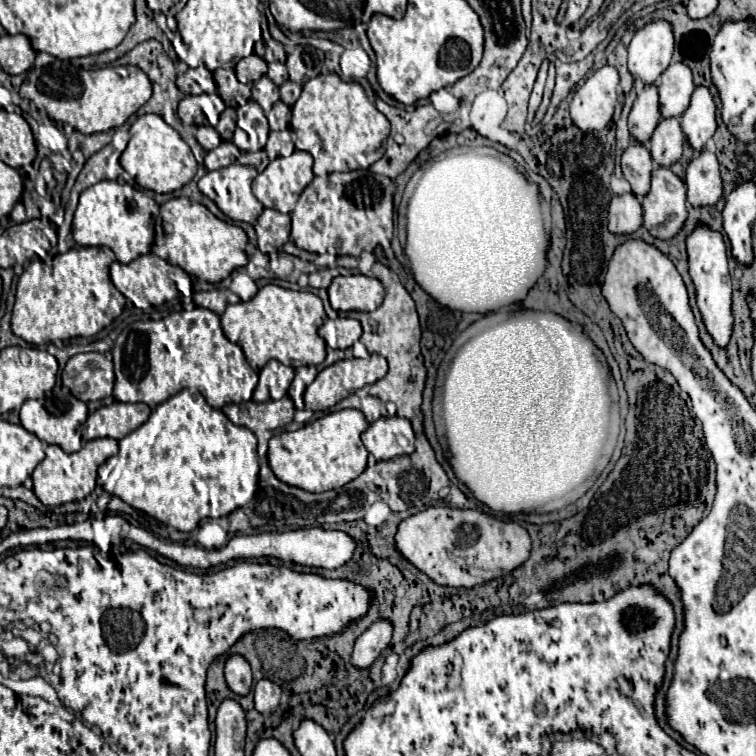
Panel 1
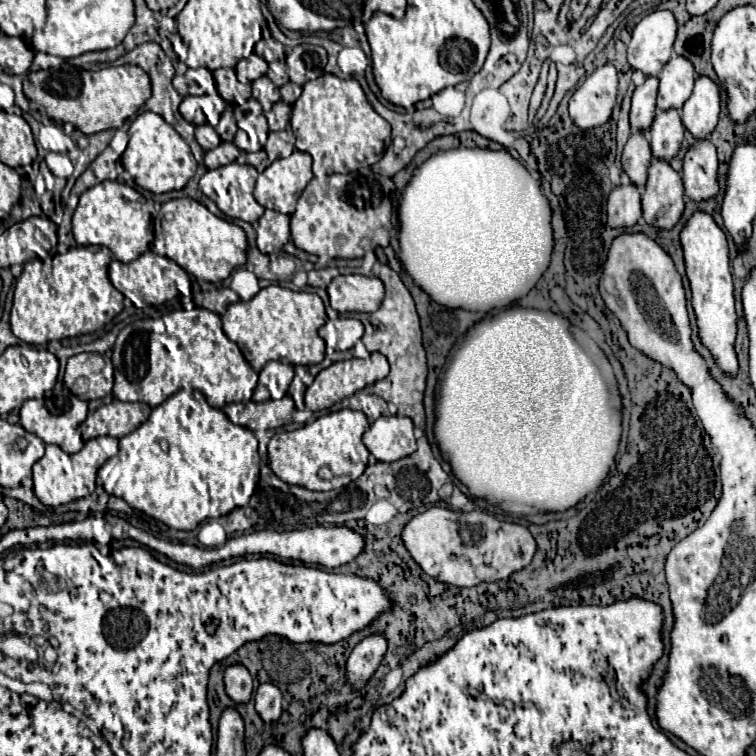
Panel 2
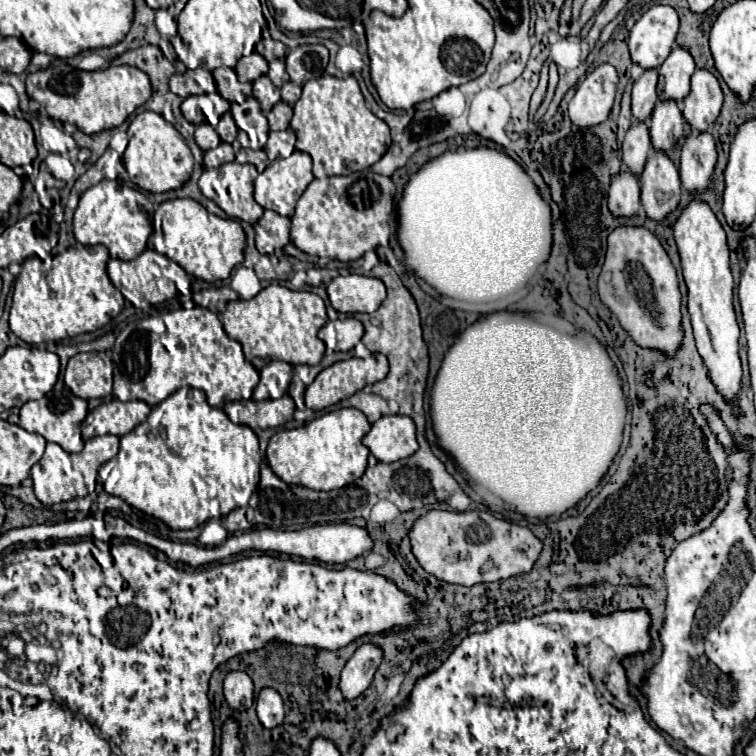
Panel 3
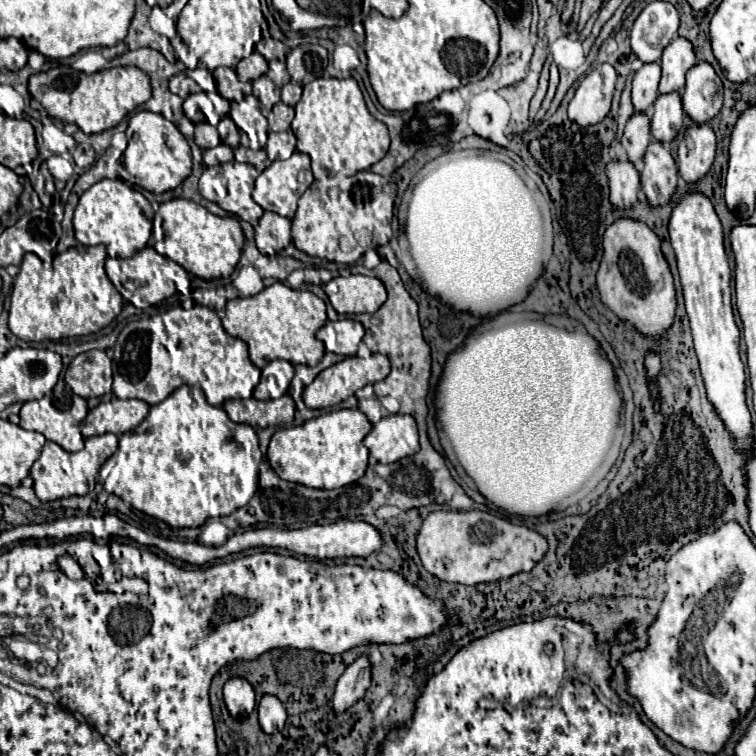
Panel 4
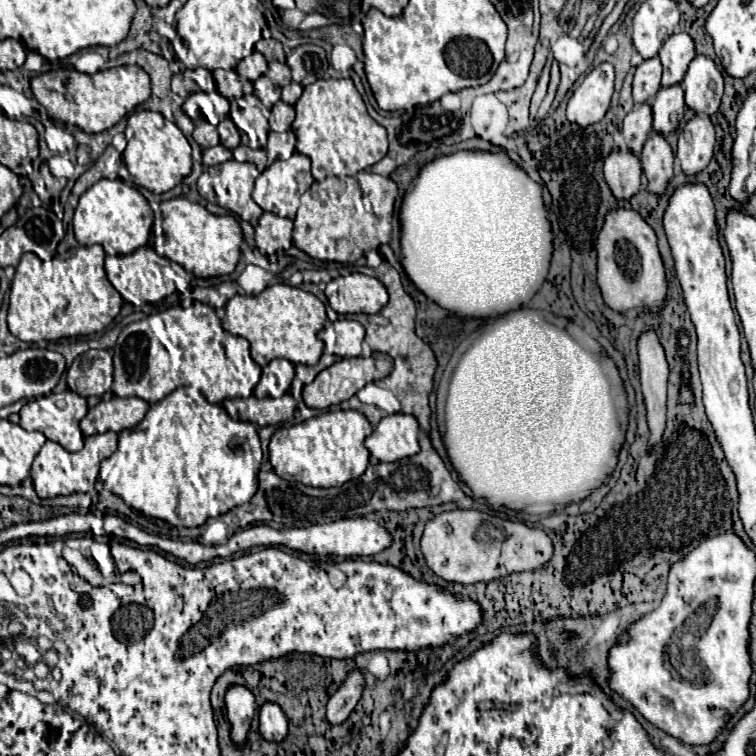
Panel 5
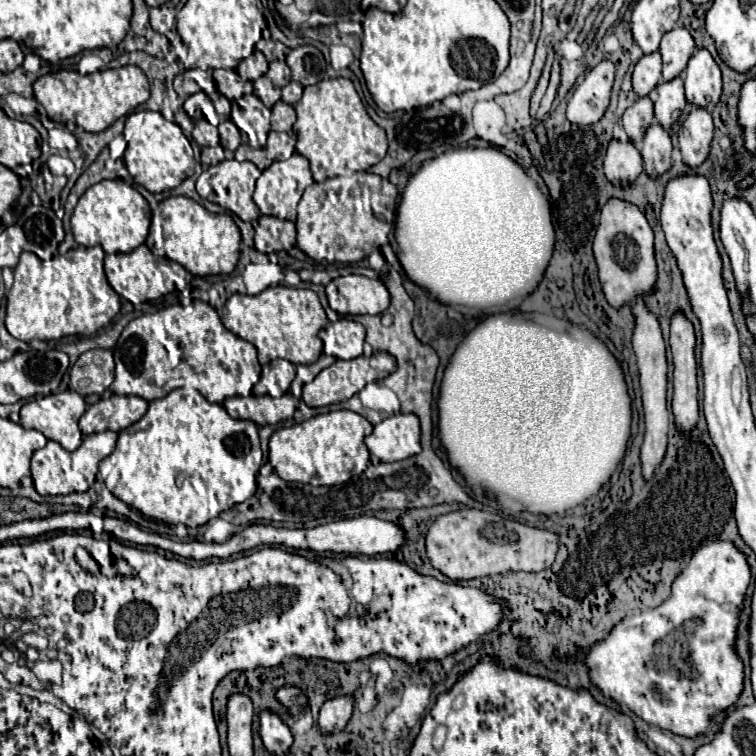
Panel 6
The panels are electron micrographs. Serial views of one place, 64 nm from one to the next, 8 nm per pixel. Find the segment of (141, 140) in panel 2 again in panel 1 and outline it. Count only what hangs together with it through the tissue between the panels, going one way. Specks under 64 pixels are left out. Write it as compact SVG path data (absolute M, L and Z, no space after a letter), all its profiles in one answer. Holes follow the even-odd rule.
M156 114L138 116L136 122L130 126L130 142L120 156L120 164L136 180L138 186L160 194L174 192L188 184L198 168L190 146Z

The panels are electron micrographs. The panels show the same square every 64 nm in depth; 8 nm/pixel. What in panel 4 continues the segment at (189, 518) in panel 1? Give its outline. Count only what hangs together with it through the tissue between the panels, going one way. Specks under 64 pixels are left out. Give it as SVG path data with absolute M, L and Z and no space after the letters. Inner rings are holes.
M180 386L164 402L152 406L138 428L119 437L117 451L100 468L99 481L106 492L120 496L132 508L164 520L172 528L198 528L208 518L232 514L250 502L258 490L258 464L262 459L252 426L232 422L222 408L206 402L202 390Z

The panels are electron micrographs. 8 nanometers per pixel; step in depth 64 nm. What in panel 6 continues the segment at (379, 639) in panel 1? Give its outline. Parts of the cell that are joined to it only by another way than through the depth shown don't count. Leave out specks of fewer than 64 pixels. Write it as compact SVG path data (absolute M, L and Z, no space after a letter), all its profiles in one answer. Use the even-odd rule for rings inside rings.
M354 694L328 700L320 710L320 718L318 718L320 730L324 734L344 730L344 726L348 724L348 720L352 716L352 710L354 710Z

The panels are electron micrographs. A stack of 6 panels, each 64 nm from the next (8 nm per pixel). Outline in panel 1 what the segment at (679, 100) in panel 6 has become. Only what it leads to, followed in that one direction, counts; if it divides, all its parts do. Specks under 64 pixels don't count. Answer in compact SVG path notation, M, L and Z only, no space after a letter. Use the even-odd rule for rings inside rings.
M678 118L660 120L650 140L650 154L654 164L670 168L682 156L682 146L684 146L684 132L680 128L680 120Z

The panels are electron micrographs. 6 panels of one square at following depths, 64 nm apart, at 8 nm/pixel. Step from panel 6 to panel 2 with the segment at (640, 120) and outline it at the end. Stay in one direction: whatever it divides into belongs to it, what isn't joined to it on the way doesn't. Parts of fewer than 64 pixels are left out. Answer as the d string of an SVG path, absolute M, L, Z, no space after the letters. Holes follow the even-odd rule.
M632 132L628 144L624 146L622 152L622 168L628 174L630 182L642 188L646 184L646 174L648 174L648 164L652 160L652 150L646 140L644 132Z

